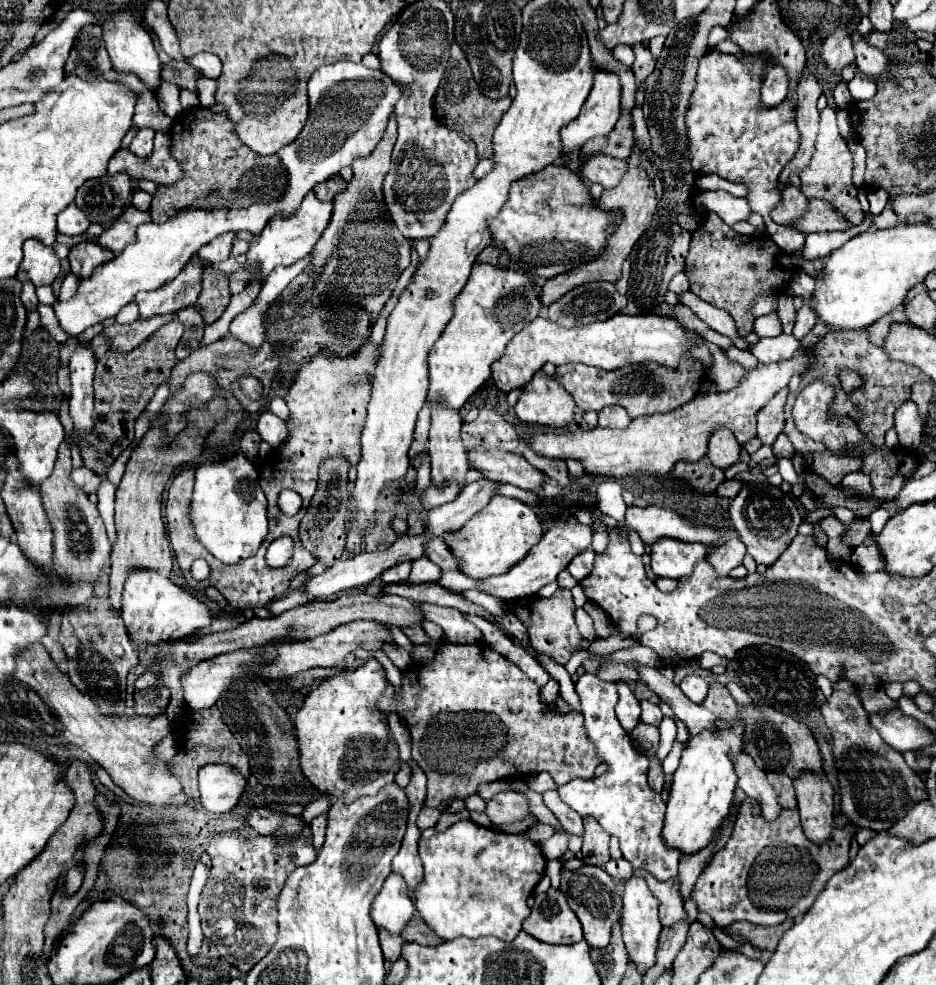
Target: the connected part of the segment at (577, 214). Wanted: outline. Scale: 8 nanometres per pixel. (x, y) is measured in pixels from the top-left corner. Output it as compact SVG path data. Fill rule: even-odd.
M549 165L545 167L545 171L539 171L529 179L521 179L513 183L509 191L509 201L499 211L497 219L491 221L491 233L493 233L493 239L511 253L513 261L519 263L521 271L535 273L537 277L543 277L543 279L551 279L583 263L597 259L605 251L607 239L611 235L611 225L619 219L619 215L621 211L599 209L585 181L579 179L579 175L573 169L565 165Z

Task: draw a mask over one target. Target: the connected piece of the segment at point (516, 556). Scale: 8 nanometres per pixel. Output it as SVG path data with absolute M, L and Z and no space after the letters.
M495 495L489 505L473 515L459 531L447 531L443 539L449 545L449 551L457 557L459 571L471 579L485 579L509 571L511 565L521 561L531 551L541 535L541 519L533 507L519 499Z

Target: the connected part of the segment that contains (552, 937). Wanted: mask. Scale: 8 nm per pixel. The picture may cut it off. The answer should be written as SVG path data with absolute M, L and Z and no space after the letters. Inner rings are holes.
M553 887L547 893L535 895L535 905L523 929L535 939L553 945L571 945L583 939L579 919L567 905L565 895Z

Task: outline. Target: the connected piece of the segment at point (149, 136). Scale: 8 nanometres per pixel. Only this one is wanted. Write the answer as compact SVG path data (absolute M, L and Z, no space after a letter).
M139 129L137 135L133 137L129 149L137 157L147 157L153 151L153 137L155 137L155 131L153 129Z

